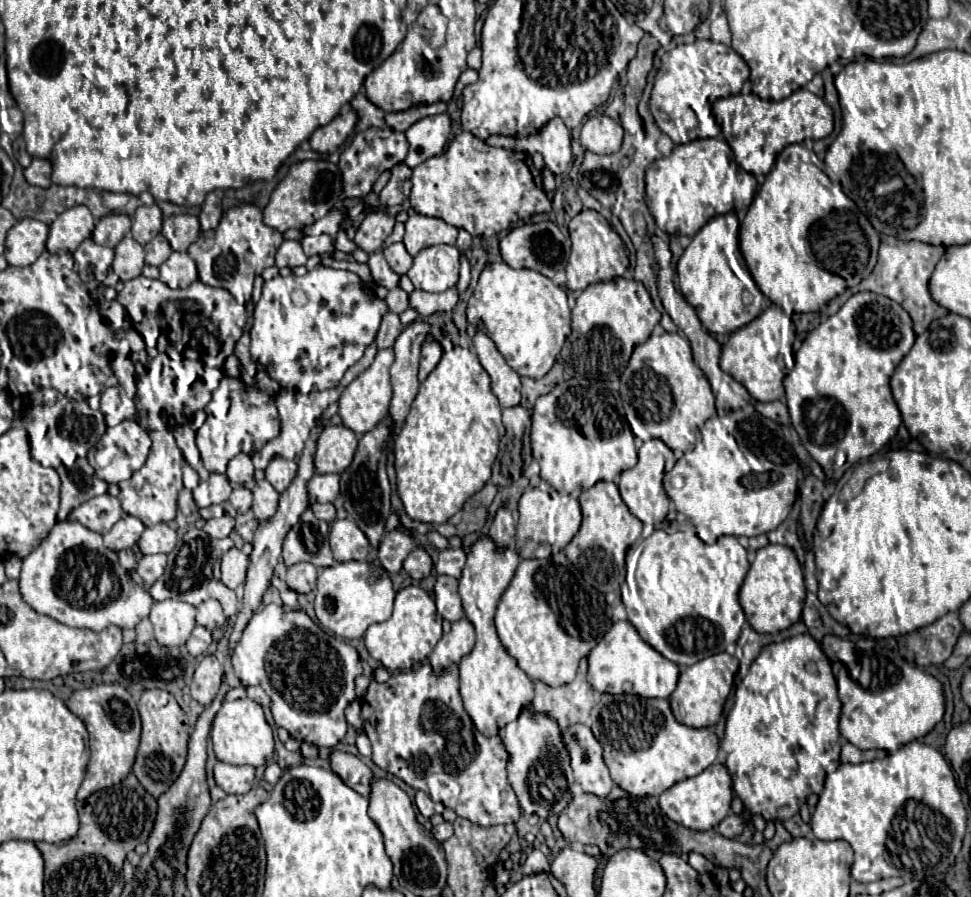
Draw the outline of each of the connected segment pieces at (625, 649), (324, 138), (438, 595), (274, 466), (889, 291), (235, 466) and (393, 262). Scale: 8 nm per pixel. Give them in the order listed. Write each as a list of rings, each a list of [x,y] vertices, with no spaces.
[[[618,621],[588,655],[588,681],[600,693],[634,693],[640,697],[670,697],[678,685],[680,669],[656,653],[628,621]]]
[[[344,105],[342,115],[336,115],[328,125],[318,127],[312,133],[312,137],[310,137],[312,151],[334,153],[346,141],[346,137],[352,133],[354,123],[356,123],[356,113],[348,105]]]
[[[438,575],[436,585],[434,585],[434,599],[436,599],[438,613],[450,623],[464,617],[462,601],[458,595],[458,579],[448,577],[448,575]]]
[[[274,457],[270,461],[270,465],[266,467],[266,479],[272,483],[272,487],[282,493],[294,479],[298,471],[298,465],[296,461],[288,461],[288,459],[282,459],[282,457]]]
[[[880,235],[878,263],[876,263],[872,275],[860,283],[860,291],[880,293],[892,301],[900,301],[900,305],[904,305],[904,309],[912,317],[914,331],[918,335],[922,335],[934,319],[940,319],[948,313],[942,305],[938,305],[932,299],[932,295],[928,291],[930,275],[936,267],[936,261],[940,261],[942,255],[944,255],[944,247],[934,247],[934,245],[926,245],[920,241],[900,241],[898,237]]]
[[[246,453],[236,455],[236,457],[228,463],[226,477],[228,477],[230,483],[234,483],[234,485],[244,485],[244,487],[252,489],[252,487],[254,487],[254,467],[252,467],[250,455],[246,455]]]
[[[392,243],[392,245],[388,245],[388,247],[384,249],[384,257],[386,257],[390,269],[392,269],[394,273],[398,273],[398,275],[408,273],[408,269],[412,267],[412,257],[408,255],[408,251],[406,251],[406,247],[404,247],[402,243]]]

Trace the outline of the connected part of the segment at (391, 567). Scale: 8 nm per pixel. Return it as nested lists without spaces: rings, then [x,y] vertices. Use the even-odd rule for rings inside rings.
[[[390,531],[380,541],[378,559],[388,573],[398,573],[402,569],[404,559],[414,549],[414,539],[404,531]]]

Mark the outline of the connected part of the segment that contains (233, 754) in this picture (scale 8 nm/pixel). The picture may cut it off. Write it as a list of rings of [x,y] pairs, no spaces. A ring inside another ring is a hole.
[[[248,697],[222,703],[220,711],[216,713],[216,717],[212,721],[210,737],[212,737],[216,759],[222,761],[222,763],[260,767],[274,753],[274,737],[272,737],[270,725],[266,723],[264,709],[256,701],[252,701]]]

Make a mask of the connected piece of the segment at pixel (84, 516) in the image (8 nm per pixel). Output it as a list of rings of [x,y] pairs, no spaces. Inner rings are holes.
[[[106,493],[106,495],[94,497],[94,499],[86,501],[84,505],[76,507],[70,513],[70,519],[76,517],[76,521],[80,521],[84,527],[88,527],[88,529],[104,535],[124,515],[126,513],[124,513],[124,509],[120,509],[120,501],[116,497],[112,497],[112,495]]]

